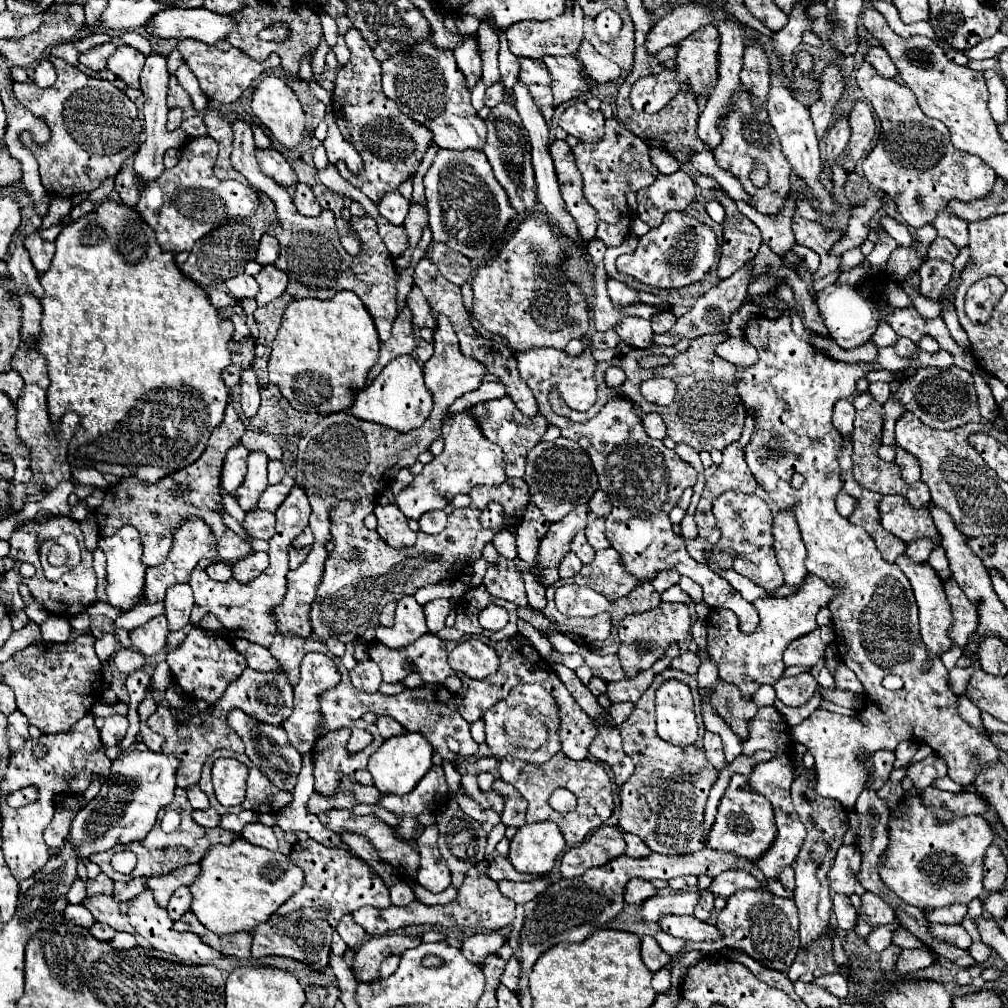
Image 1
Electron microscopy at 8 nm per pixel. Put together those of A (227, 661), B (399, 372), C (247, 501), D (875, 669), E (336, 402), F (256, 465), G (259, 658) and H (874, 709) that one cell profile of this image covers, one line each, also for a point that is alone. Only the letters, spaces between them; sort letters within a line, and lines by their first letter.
A
B
C F
D H
E
G

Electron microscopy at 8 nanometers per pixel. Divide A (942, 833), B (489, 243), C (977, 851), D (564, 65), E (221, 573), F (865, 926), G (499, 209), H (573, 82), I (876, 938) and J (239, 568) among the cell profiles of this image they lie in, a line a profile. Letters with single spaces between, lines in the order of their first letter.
A C
B G
D H
E
F
I
J

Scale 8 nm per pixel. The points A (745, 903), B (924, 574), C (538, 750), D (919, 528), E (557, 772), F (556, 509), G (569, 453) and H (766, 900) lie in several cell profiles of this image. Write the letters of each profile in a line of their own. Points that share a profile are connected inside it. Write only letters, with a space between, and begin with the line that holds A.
A H
B
C
D
E
F G

